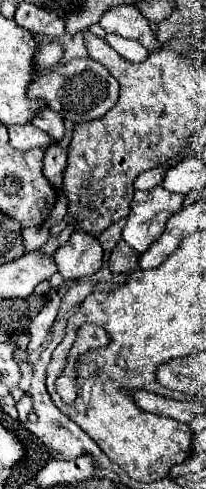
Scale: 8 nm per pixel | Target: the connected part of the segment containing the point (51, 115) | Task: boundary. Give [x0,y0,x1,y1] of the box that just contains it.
[33,108,65,142]

